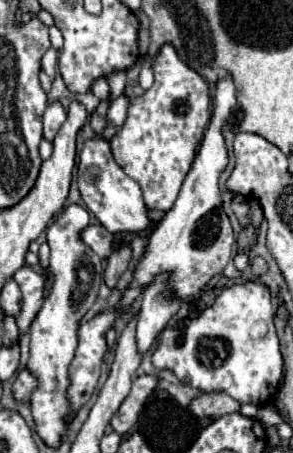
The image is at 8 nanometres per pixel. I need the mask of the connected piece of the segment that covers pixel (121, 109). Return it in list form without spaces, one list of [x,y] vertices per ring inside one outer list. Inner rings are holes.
[[[123,93],[119,99],[113,101],[113,105],[107,111],[109,117],[109,127],[105,129],[105,139],[111,139],[111,135],[115,135],[115,131],[123,125],[125,117],[127,117],[127,105],[129,105],[129,97]]]

